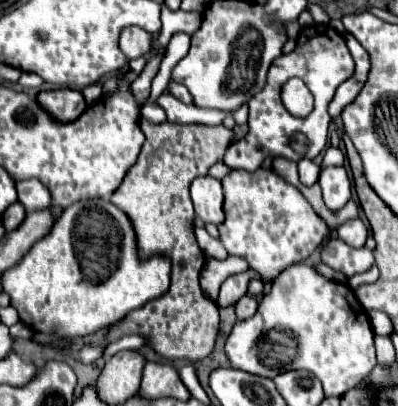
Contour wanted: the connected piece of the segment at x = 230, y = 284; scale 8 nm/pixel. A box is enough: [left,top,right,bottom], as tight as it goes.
[218,269,260,306]

